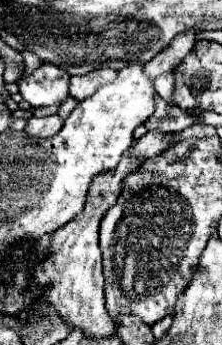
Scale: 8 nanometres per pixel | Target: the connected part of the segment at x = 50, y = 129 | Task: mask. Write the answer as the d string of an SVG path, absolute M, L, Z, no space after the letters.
M55 114L55 116L49 116L49 118L35 118L31 116L27 120L27 134L35 136L35 138L47 138L51 134L55 134L59 128L63 126L63 120Z

